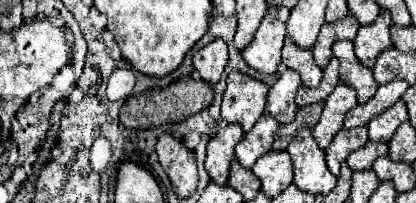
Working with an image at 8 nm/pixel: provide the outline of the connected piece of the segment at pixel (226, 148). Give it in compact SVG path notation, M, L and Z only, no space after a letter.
M228 124L220 128L206 146L206 170L218 186L224 186L228 180L230 162L234 160L234 146L242 140L244 132L240 124Z

